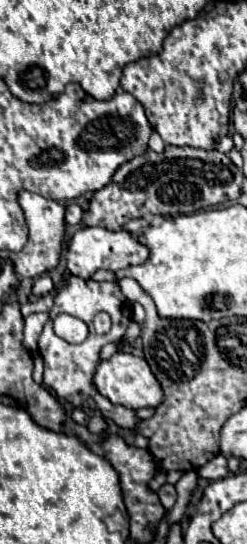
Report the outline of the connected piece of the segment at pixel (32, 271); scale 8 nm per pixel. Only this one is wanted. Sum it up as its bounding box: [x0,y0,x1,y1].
[21,192,65,278]

